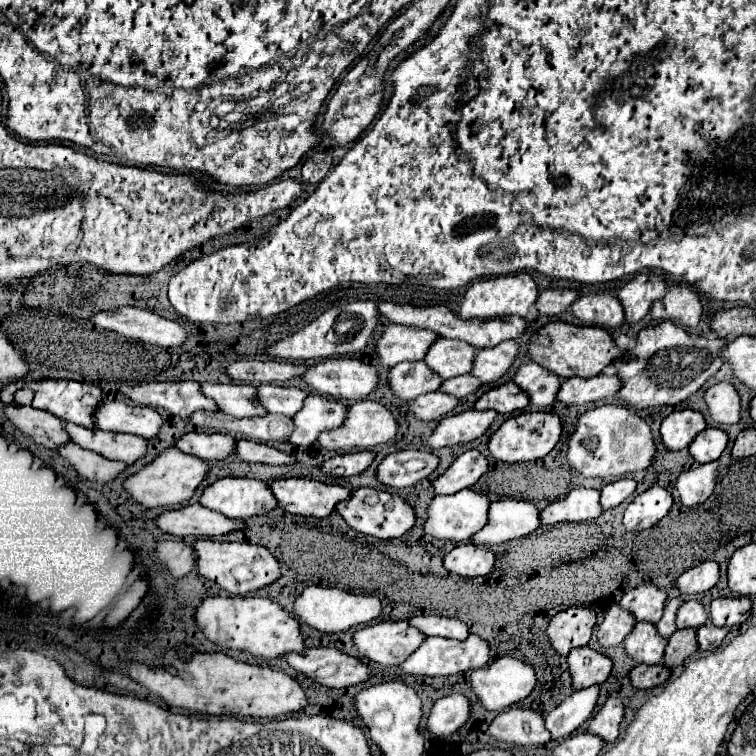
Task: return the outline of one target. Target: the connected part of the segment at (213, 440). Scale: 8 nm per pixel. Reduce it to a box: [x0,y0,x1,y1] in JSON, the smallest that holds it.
[176,434,236,460]

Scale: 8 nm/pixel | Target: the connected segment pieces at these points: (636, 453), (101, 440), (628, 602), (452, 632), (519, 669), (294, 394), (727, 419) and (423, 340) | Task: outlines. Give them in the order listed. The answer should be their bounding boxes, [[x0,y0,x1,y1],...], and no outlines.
[[568,406,656,478],[66,424,148,464],[620,584,666,624],[410,616,470,640],[470,656,536,712],[258,384,310,416],[704,382,740,424],[376,324,438,366]]

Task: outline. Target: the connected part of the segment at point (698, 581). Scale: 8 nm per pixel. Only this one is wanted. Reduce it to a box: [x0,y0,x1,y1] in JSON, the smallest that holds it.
[676,562,720,594]

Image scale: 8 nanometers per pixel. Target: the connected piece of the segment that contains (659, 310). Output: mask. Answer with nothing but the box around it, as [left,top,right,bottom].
[650,286,702,326]

